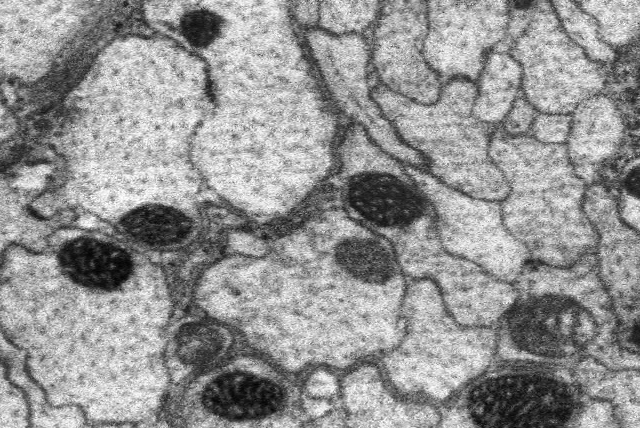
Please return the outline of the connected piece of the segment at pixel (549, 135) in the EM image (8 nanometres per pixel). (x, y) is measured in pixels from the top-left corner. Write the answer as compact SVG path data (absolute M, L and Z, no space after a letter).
M536 114L536 120L532 123L532 136L538 138L540 142L566 143L566 136L571 129L573 115L568 114Z

